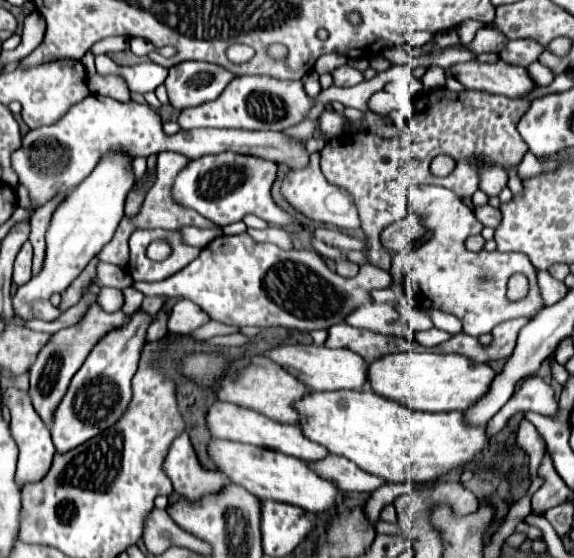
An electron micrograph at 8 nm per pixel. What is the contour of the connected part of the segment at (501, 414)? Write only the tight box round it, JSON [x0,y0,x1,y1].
[488,375,558,433]

